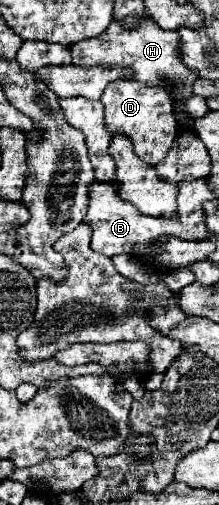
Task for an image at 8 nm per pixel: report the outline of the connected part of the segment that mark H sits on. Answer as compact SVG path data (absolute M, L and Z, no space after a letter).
M124 18L122 22L112 22L106 32L98 38L90 38L86 42L76 42L70 46L72 52L72 64L92 68L92 66L130 66L134 70L134 80L144 84L160 84L164 82L168 94L178 100L182 96L192 94L192 84L198 78L194 72L190 72L178 54L178 32L162 30L152 18Z

